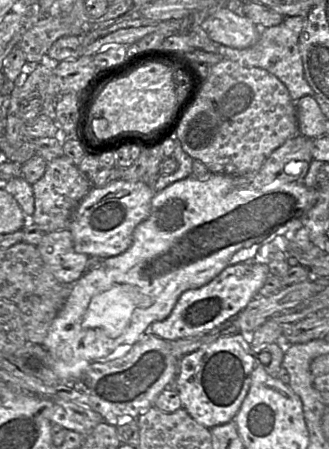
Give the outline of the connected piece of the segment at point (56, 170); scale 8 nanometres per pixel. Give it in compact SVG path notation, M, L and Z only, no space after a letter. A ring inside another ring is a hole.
M66 156L47 162L46 170L40 180L32 185L34 194L34 213L29 221L38 225L45 233L68 229L79 203L92 188L90 182Z

